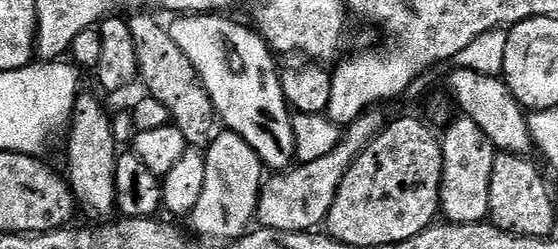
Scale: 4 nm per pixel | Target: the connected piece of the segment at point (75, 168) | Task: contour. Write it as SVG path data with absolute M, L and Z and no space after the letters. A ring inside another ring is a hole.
M85 92L81 93L83 96L79 95L75 99L74 114L68 125L68 133L70 132L70 142L66 148L68 152L66 158L70 162L68 183L81 207L83 204L94 216L110 218L115 215L118 202L116 174L120 141L114 135L114 120L106 113L105 106L92 93Z

